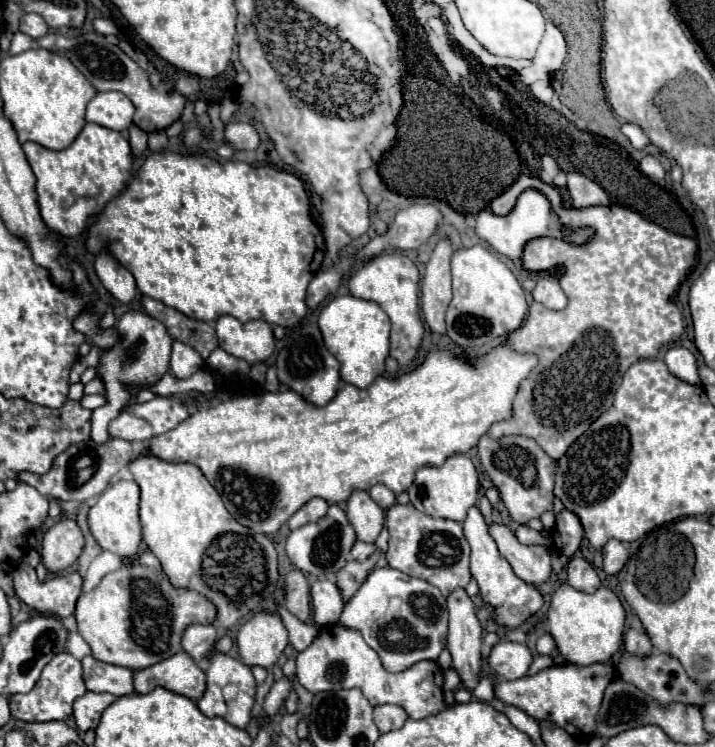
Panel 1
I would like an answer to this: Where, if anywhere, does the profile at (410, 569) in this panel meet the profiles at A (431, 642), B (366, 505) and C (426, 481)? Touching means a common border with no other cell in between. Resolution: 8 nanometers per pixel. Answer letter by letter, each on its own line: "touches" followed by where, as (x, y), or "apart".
A: touches (417, 578)
B: touches (384, 517)
C: touches (433, 516)

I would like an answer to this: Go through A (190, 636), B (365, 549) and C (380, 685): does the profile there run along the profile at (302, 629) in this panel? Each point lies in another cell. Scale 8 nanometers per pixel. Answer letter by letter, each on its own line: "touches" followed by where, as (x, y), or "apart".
A: apart
B: apart
C: touches (312, 642)

